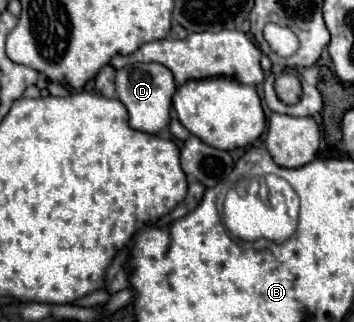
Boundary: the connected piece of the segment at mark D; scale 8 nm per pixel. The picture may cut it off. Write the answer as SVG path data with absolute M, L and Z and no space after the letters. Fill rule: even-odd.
M158 62L128 64L116 72L116 96L130 114L130 126L140 132L160 134L160 130L170 124L170 106L174 92L176 84L172 72Z

